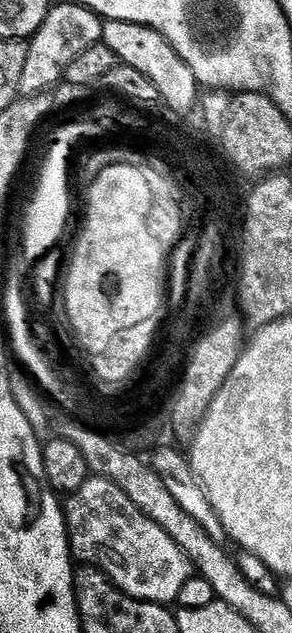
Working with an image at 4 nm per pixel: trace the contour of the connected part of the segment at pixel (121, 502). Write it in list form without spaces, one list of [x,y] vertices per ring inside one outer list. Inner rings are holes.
[[[116,486],[94,495],[72,519],[72,547],[85,566],[102,571],[125,594],[145,603],[174,605],[192,578],[192,564],[180,545]]]

